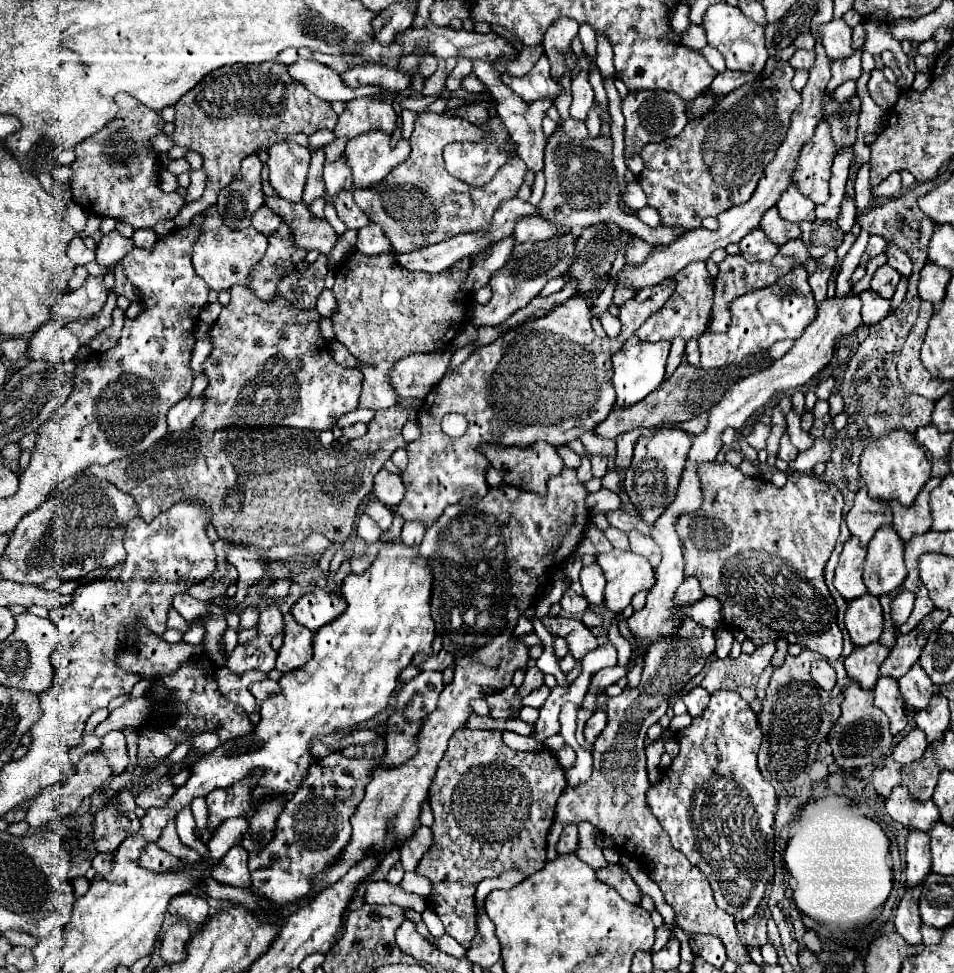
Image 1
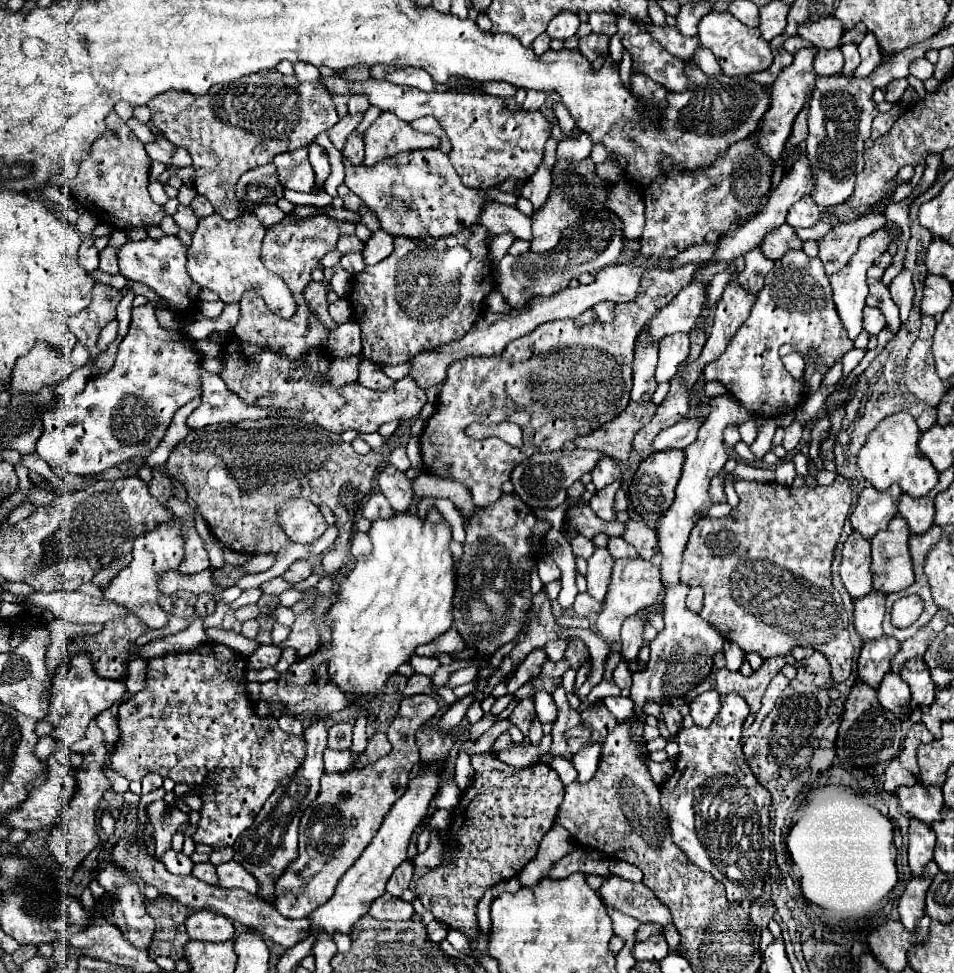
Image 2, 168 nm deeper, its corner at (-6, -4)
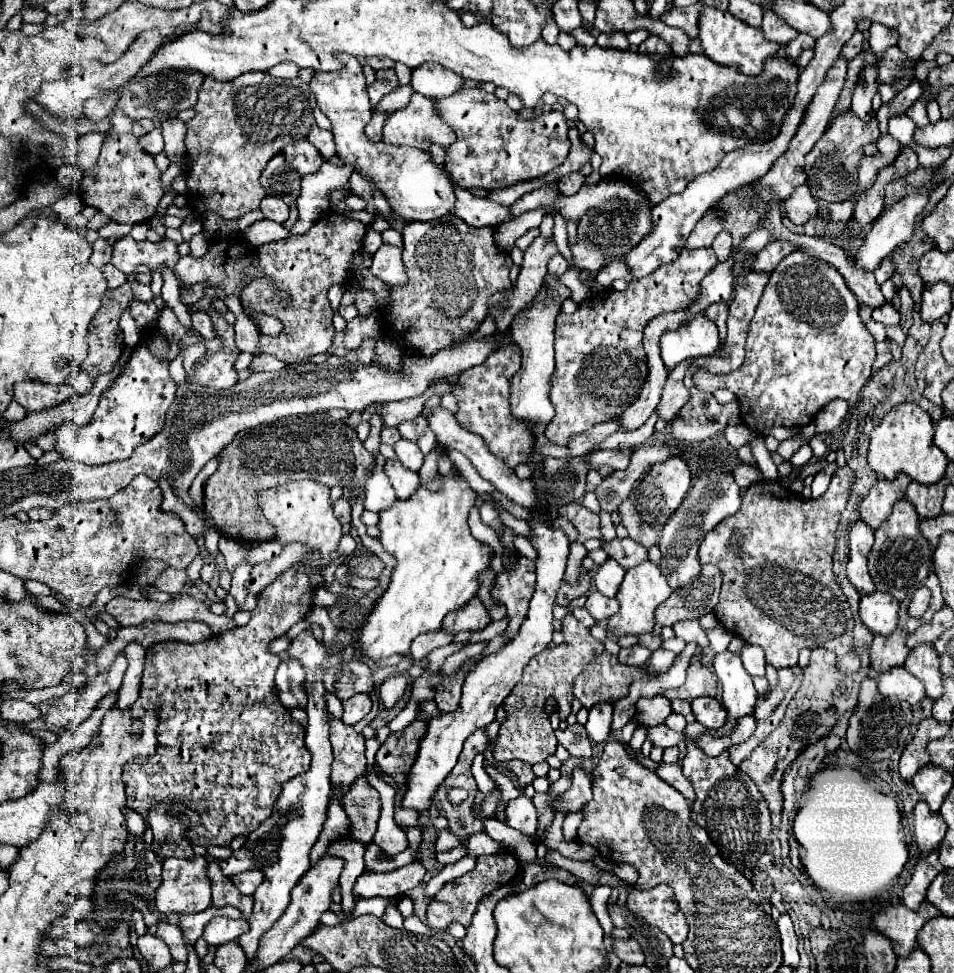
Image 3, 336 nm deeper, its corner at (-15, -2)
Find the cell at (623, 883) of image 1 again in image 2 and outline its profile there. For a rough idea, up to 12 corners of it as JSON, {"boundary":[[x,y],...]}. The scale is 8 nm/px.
{"boundary":[[618,875],[598,893],[606,907],[640,923],[672,923],[670,909],[642,883]]}

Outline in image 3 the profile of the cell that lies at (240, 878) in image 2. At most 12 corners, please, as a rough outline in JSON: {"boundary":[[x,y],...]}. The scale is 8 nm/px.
{"boundary":[[243,871],[231,881],[243,895],[253,895],[263,873]]}

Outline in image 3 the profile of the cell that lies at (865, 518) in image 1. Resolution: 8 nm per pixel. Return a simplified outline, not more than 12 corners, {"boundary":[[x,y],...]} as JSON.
{"boundary":[[911,477],[879,479],[861,501],[861,519],[877,529],[905,497]]}

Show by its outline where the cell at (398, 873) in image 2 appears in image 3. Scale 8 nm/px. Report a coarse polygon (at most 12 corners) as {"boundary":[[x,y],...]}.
{"boundary":[[413,861],[389,873],[363,873],[355,901],[403,897],[417,887],[425,867]]}

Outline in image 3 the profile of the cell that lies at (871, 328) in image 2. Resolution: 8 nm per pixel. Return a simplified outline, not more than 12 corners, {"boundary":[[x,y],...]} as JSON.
{"boundary":[[891,303],[873,309],[881,325],[899,325],[899,313]]}

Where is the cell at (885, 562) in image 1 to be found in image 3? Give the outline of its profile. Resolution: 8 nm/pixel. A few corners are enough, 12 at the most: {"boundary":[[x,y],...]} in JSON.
{"boundary":[[899,499],[875,531],[867,567],[903,601],[929,575],[931,545]]}

